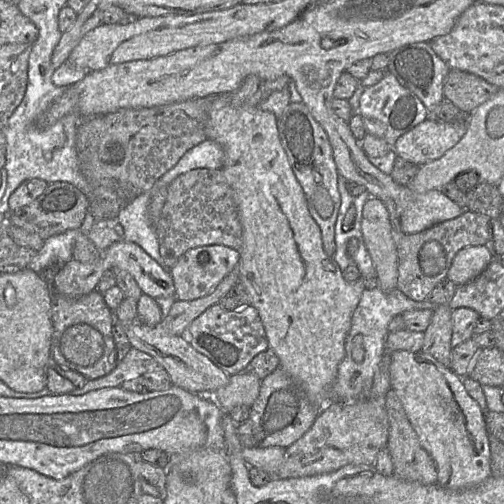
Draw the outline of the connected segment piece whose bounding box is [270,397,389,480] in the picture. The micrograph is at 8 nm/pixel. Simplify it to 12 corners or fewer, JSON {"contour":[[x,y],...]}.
{"contour":[[385,397],[333,402],[271,480],[374,465]]}

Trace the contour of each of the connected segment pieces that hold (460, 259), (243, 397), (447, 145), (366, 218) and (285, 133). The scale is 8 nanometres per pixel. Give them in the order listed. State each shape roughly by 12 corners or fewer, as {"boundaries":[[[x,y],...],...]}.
{"boundaries":[[[486,246],[461,249],[447,278],[457,286],[478,277],[494,259]],[[249,372],[230,376],[209,394],[224,412],[250,408],[261,380]],[[428,117],[401,135],[396,156],[419,166],[455,146],[466,121]],[[372,196],[363,208],[366,249],[384,292],[397,288],[397,239]],[[303,102],[278,118],[281,143],[336,251],[341,206],[329,137]]]}

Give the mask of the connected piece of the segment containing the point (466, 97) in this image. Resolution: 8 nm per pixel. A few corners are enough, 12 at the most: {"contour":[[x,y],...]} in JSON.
{"contour":[[449,70],[444,98],[470,114],[498,90],[483,78]]}

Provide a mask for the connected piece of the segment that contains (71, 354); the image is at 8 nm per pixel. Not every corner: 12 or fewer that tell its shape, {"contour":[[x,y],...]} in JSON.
{"contour":[[88,324],[68,327],[60,351],[69,362],[93,366],[104,350]]}

